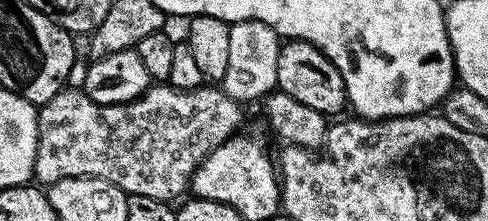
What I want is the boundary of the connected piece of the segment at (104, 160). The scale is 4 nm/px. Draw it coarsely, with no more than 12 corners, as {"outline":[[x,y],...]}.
{"outline":[[212,84],[38,110],[34,178],[179,199],[240,126]]}

